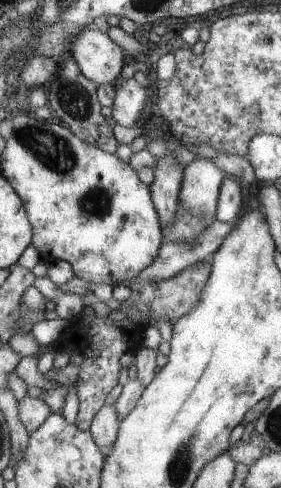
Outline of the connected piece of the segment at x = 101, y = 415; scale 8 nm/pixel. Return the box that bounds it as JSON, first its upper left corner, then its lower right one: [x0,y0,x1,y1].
[90,404,119,458]

